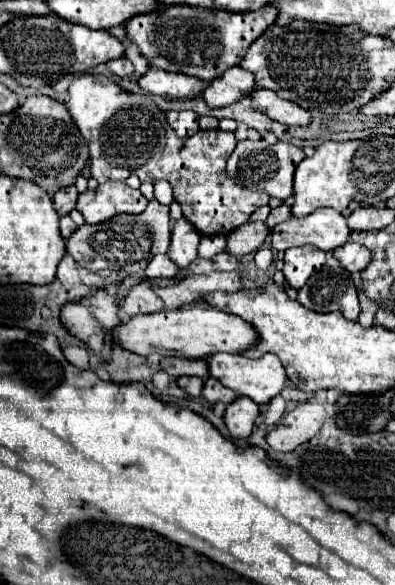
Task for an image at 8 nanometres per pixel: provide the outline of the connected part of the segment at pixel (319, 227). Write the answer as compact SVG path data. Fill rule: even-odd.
M321 208L305 218L291 216L271 230L271 244L277 252L285 252L293 246L313 244L325 252L343 246L351 230L347 220L333 208Z

